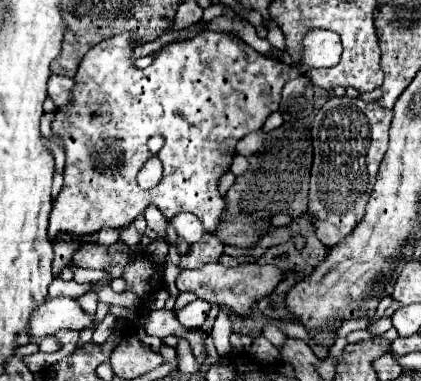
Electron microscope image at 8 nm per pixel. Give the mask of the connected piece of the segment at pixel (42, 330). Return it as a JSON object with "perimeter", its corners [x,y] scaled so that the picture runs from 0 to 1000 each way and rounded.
{"perimeter":[[[114,782],[71,829],[67,877],[76,892],[119,882],[147,861],[200,866],[223,850],[223,829],[200,824],[176,782]]]}

